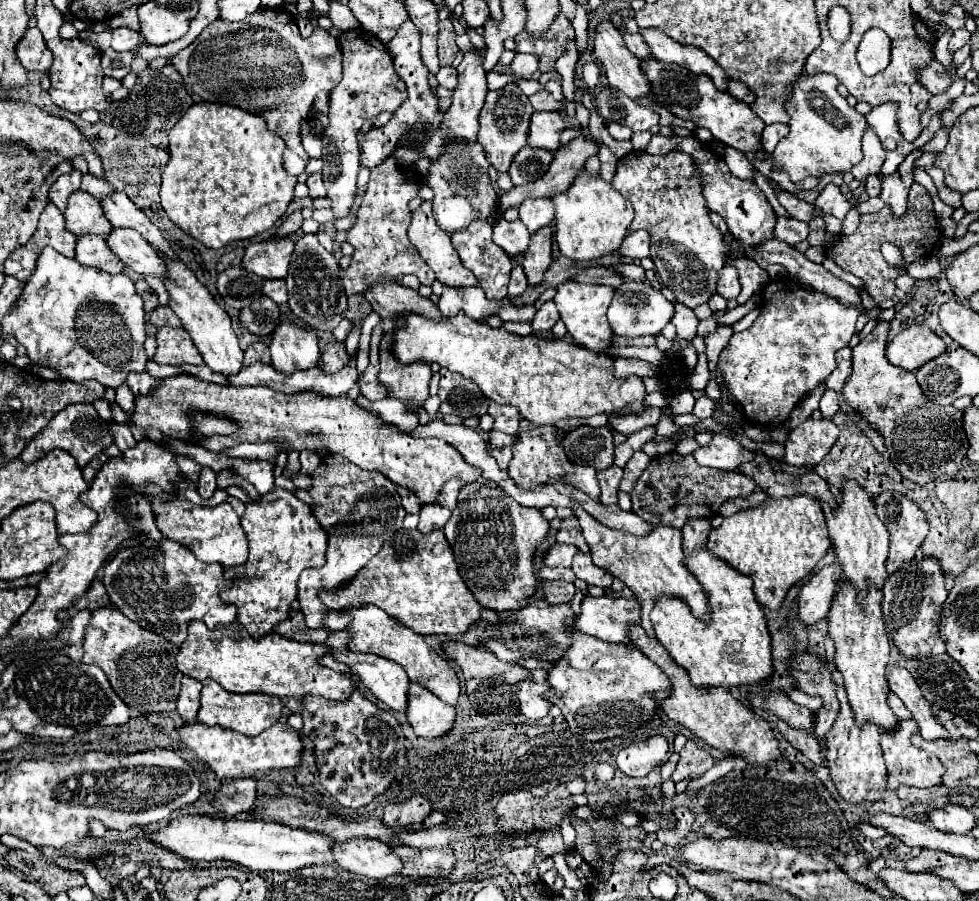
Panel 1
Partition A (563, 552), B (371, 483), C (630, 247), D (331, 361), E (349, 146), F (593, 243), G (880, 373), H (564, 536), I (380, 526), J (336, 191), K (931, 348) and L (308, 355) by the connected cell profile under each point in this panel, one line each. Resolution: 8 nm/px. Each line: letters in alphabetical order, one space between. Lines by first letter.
A
B I
C
D
E J
F
G
H
K
L

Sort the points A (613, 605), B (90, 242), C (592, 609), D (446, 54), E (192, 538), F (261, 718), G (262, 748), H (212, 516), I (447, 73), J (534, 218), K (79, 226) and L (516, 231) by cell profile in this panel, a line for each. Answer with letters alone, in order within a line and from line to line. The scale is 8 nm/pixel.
A C
B
D
E H
F
G
I
J
K
L

